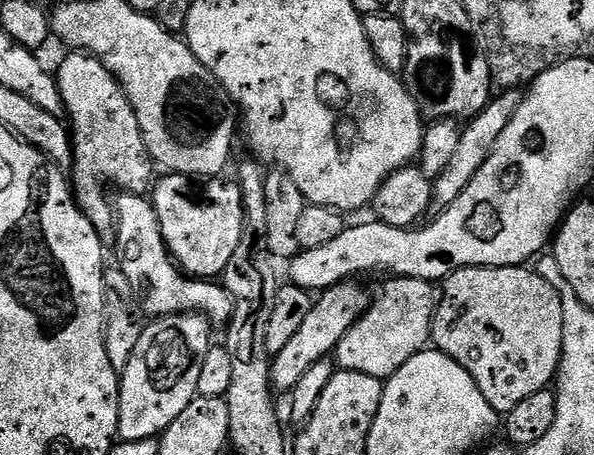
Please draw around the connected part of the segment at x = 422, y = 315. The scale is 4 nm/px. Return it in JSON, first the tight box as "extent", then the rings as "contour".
{"extent":[334,277,437,380],"contour":[[[392,277],[383,286],[383,295],[368,305],[367,311],[349,328],[335,350],[334,361],[340,370],[361,372],[386,380],[431,342],[431,325],[437,305],[437,290],[432,283],[416,278]]]}

